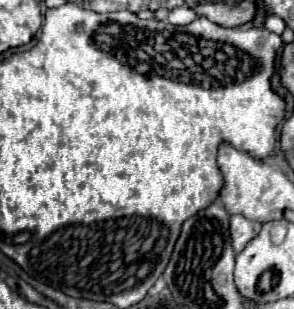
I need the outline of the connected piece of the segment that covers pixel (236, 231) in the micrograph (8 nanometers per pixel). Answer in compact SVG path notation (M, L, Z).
M235 214L235 216L231 216L231 228L229 230L231 230L231 240L233 240L233 250L241 252L243 246L251 238L255 238L255 234L259 234L261 224L255 220L249 220L241 214Z

